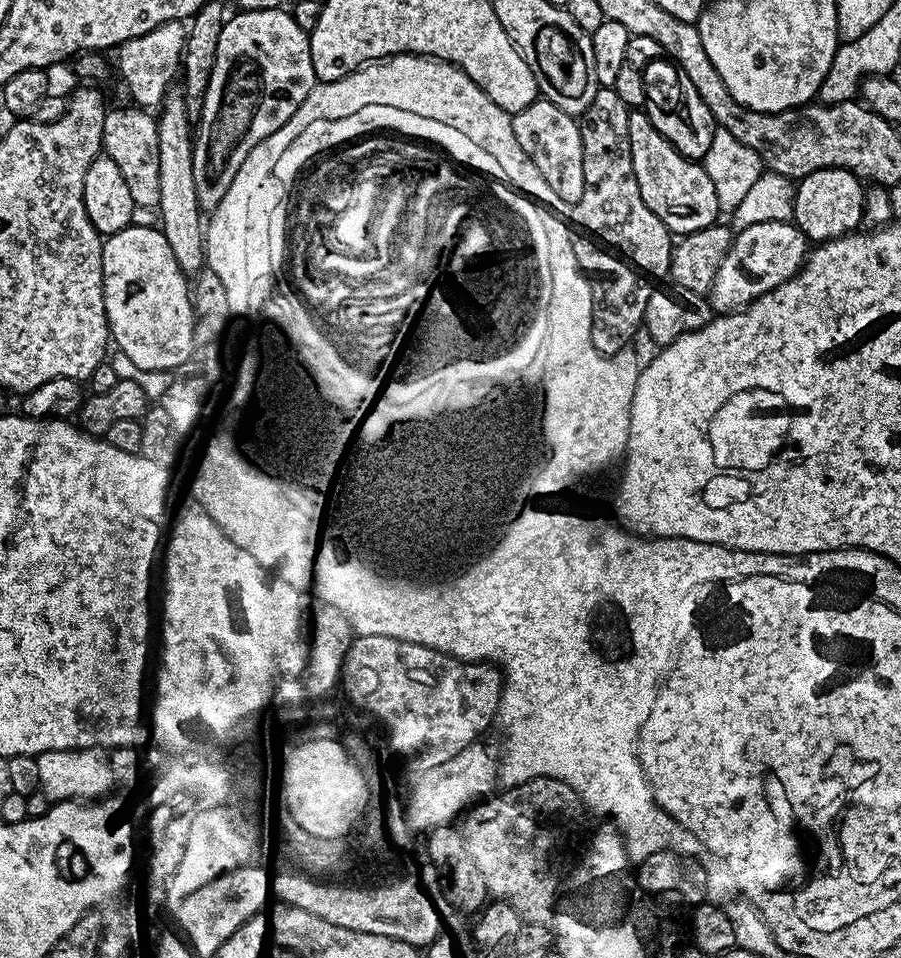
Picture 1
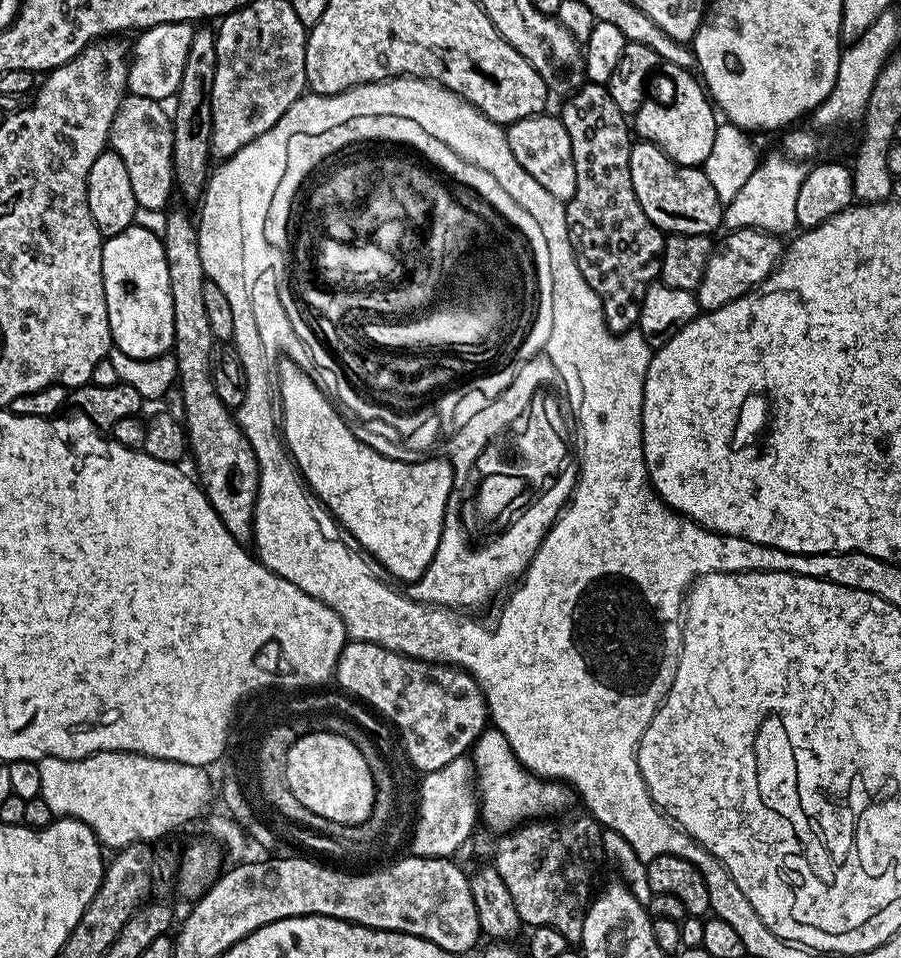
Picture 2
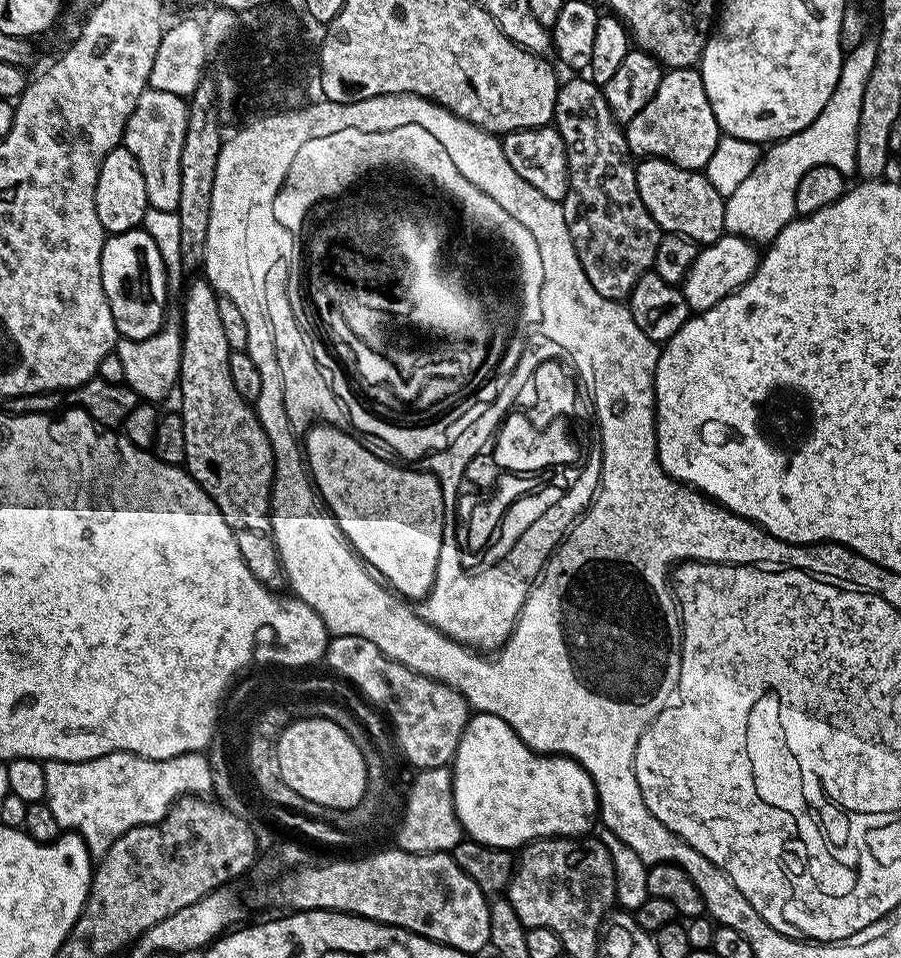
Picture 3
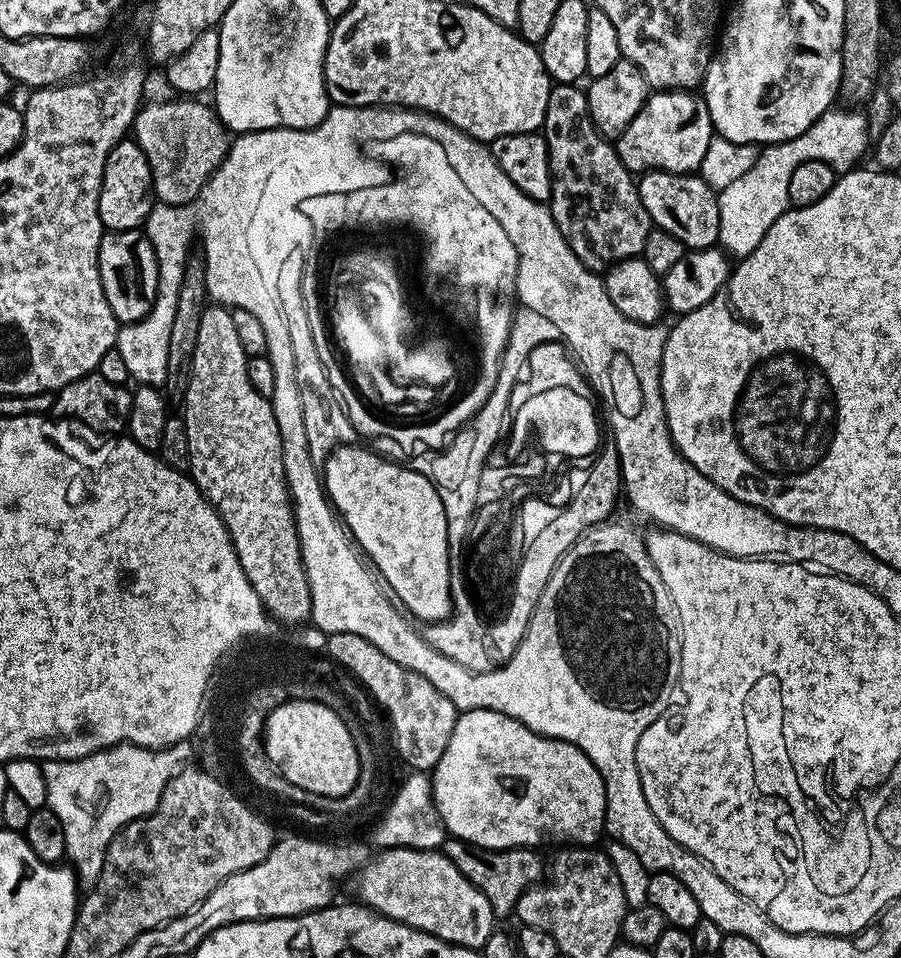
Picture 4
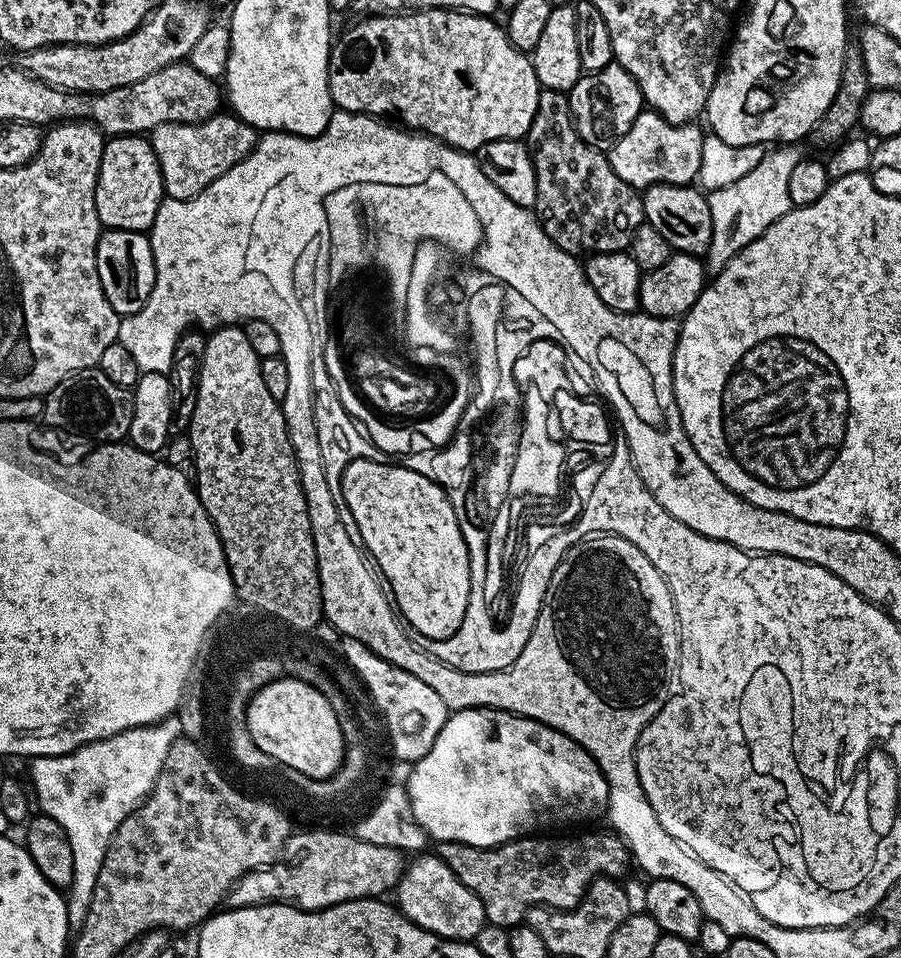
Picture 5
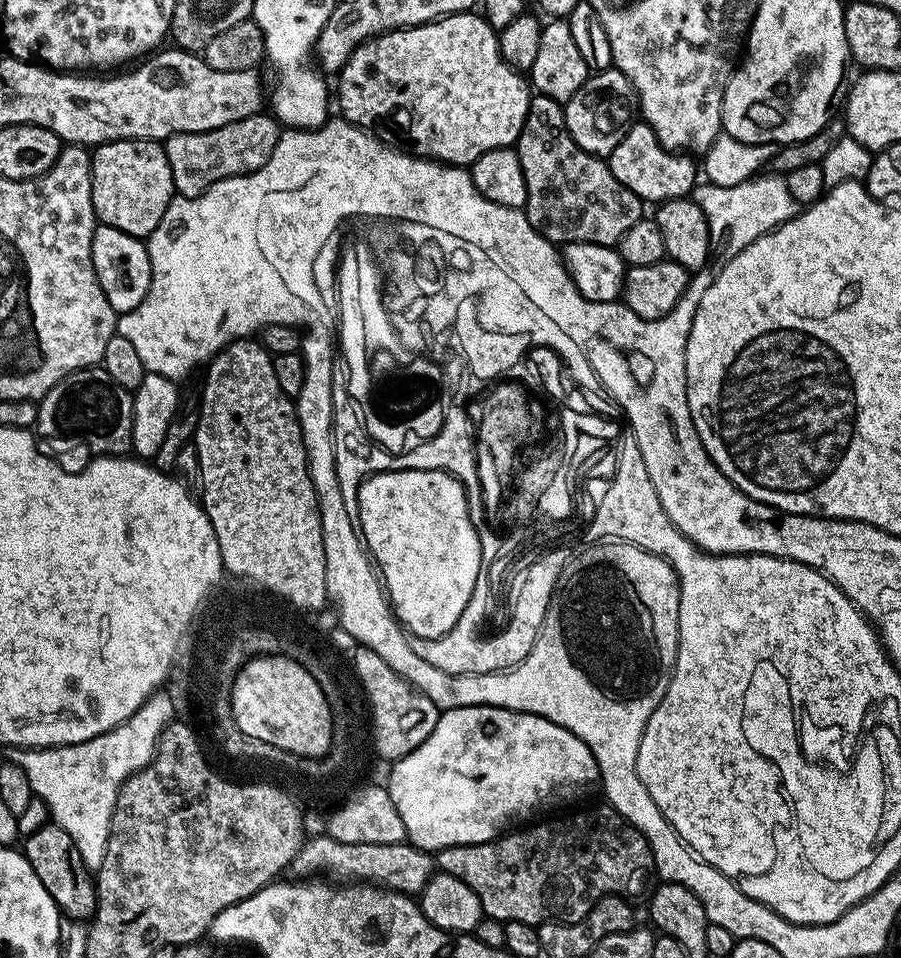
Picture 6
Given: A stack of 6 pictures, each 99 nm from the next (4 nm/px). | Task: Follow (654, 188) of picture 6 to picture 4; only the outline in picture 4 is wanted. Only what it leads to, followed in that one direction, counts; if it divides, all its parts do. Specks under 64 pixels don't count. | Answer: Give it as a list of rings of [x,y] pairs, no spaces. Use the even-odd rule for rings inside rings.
[[[656,90],[648,97],[642,110],[626,126],[621,136],[615,137],[618,158],[633,174],[645,172],[697,171],[714,135],[710,110],[703,95],[692,90]]]

